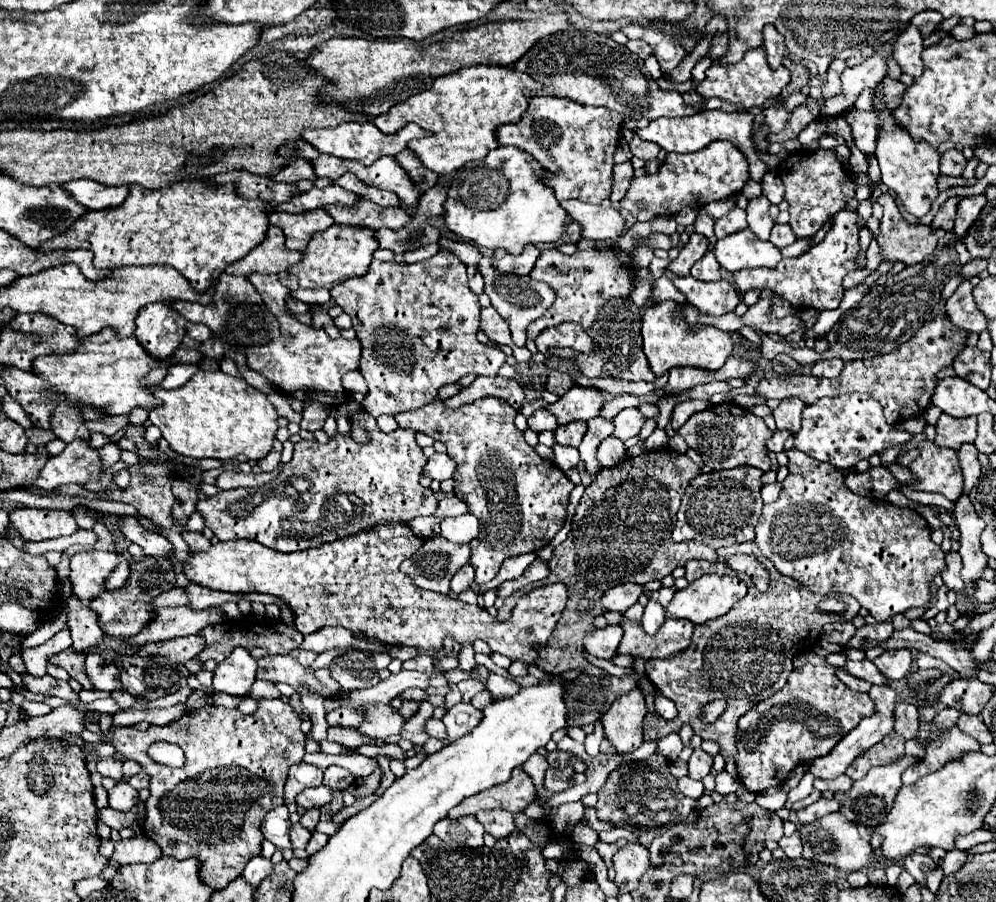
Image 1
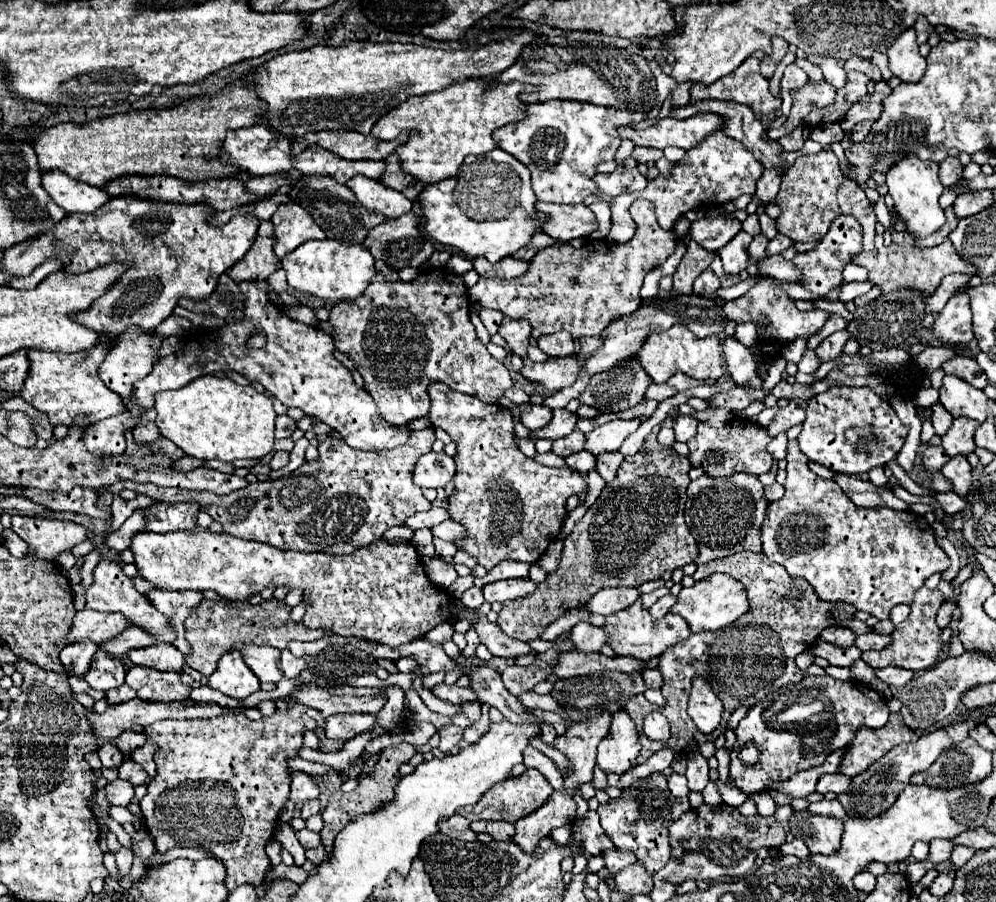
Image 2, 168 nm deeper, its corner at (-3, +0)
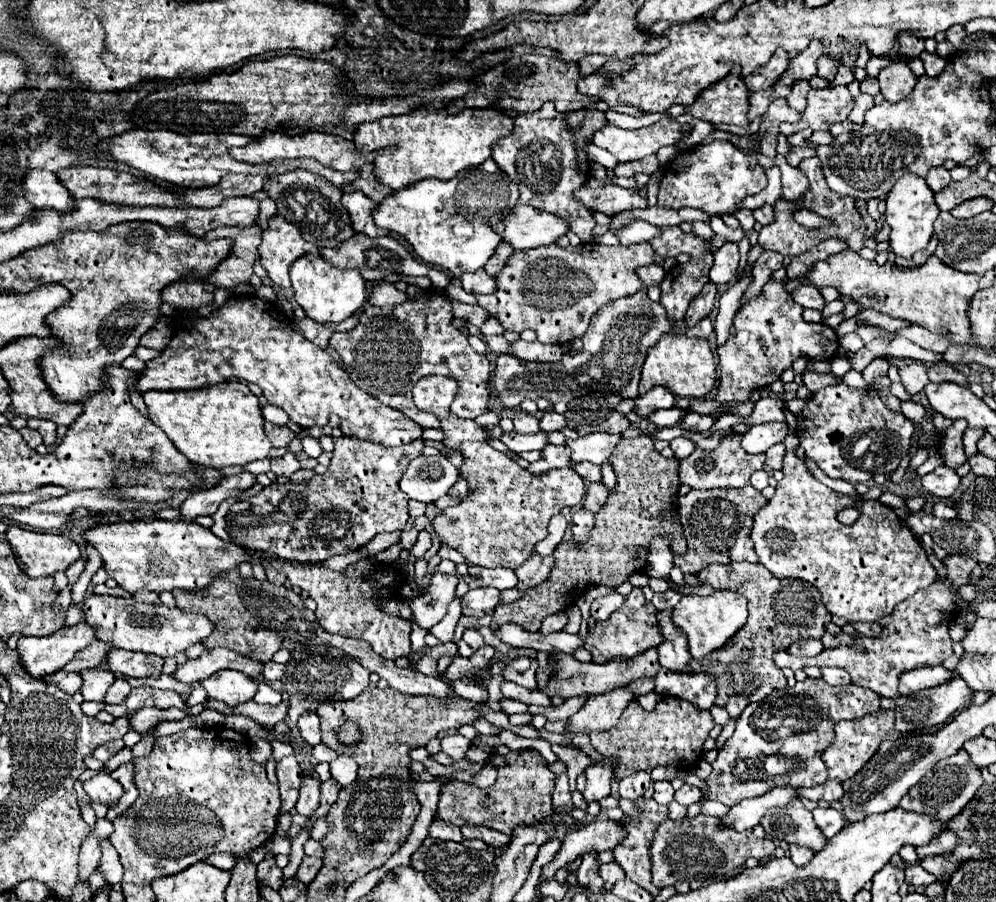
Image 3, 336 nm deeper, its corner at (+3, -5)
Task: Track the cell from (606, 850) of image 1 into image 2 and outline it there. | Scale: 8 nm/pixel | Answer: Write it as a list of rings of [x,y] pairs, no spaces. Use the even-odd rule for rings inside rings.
[[[617,849],[605,851],[605,853],[603,853],[603,857],[605,857],[605,867],[607,867],[609,875],[615,875],[615,873],[617,873],[617,871],[621,871],[623,867],[633,865],[633,863],[637,861],[631,853],[623,853],[623,851],[617,851]]]

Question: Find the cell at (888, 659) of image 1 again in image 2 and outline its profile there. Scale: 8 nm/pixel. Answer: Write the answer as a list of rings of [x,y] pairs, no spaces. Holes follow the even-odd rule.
[[[921,587],[917,591],[917,595],[913,597],[913,603],[909,605],[911,607],[909,617],[903,623],[895,625],[895,631],[891,633],[893,641],[885,649],[881,649],[881,651],[867,651],[867,653],[863,653],[863,661],[867,661],[867,665],[871,665],[873,669],[881,669],[881,667],[887,667],[887,665],[895,665],[895,667],[911,669],[915,673],[933,667],[935,661],[937,661],[939,651],[945,645],[939,639],[941,629],[935,623],[935,615],[937,615],[937,611],[939,611],[941,605],[943,605],[943,593],[939,589]]]

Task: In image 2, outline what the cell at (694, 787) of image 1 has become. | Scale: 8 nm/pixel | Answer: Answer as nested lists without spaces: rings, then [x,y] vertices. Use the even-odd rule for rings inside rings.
[[[673,773],[669,777],[669,791],[671,795],[677,795],[677,797],[687,797],[689,795],[689,789],[687,789],[687,779],[683,775],[677,775]]]

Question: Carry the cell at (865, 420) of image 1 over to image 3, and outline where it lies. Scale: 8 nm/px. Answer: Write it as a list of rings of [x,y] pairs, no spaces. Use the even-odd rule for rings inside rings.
[[[833,384],[811,394],[803,412],[799,414],[799,426],[795,434],[799,436],[799,444],[805,450],[805,456],[811,458],[827,476],[841,478],[851,484],[863,484],[877,474],[891,474],[897,470],[901,458],[909,450],[913,424],[903,414],[887,410],[873,388],[857,390],[845,384]]]

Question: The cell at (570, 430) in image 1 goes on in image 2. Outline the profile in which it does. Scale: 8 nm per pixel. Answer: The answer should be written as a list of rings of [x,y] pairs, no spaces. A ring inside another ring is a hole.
[[[573,431],[573,435],[567,435],[565,439],[557,439],[551,447],[551,451],[559,457],[569,457],[577,451],[583,449],[583,443],[585,443],[585,435],[581,431]]]

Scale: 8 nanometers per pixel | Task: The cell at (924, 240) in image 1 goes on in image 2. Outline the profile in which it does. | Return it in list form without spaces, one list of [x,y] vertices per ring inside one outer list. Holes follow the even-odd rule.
[[[949,239],[931,249],[919,249],[915,245],[901,247],[901,245],[891,243],[889,247],[881,247],[881,249],[869,251],[869,253],[861,251],[859,255],[855,255],[851,259],[851,263],[857,263],[869,271],[867,281],[871,285],[877,285],[881,289],[883,297],[889,293],[895,293],[895,291],[911,289],[911,291],[919,293],[923,299],[929,299],[935,293],[935,289],[941,285],[941,279],[945,275],[949,275],[949,273],[961,273],[961,275],[969,275],[969,277],[977,275],[977,267],[961,261],[961,257],[955,253]]]

